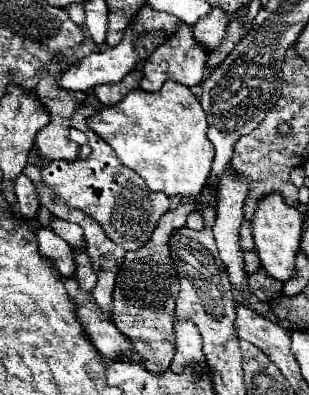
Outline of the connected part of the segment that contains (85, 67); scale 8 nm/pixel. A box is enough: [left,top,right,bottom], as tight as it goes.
[60,26,168,92]

